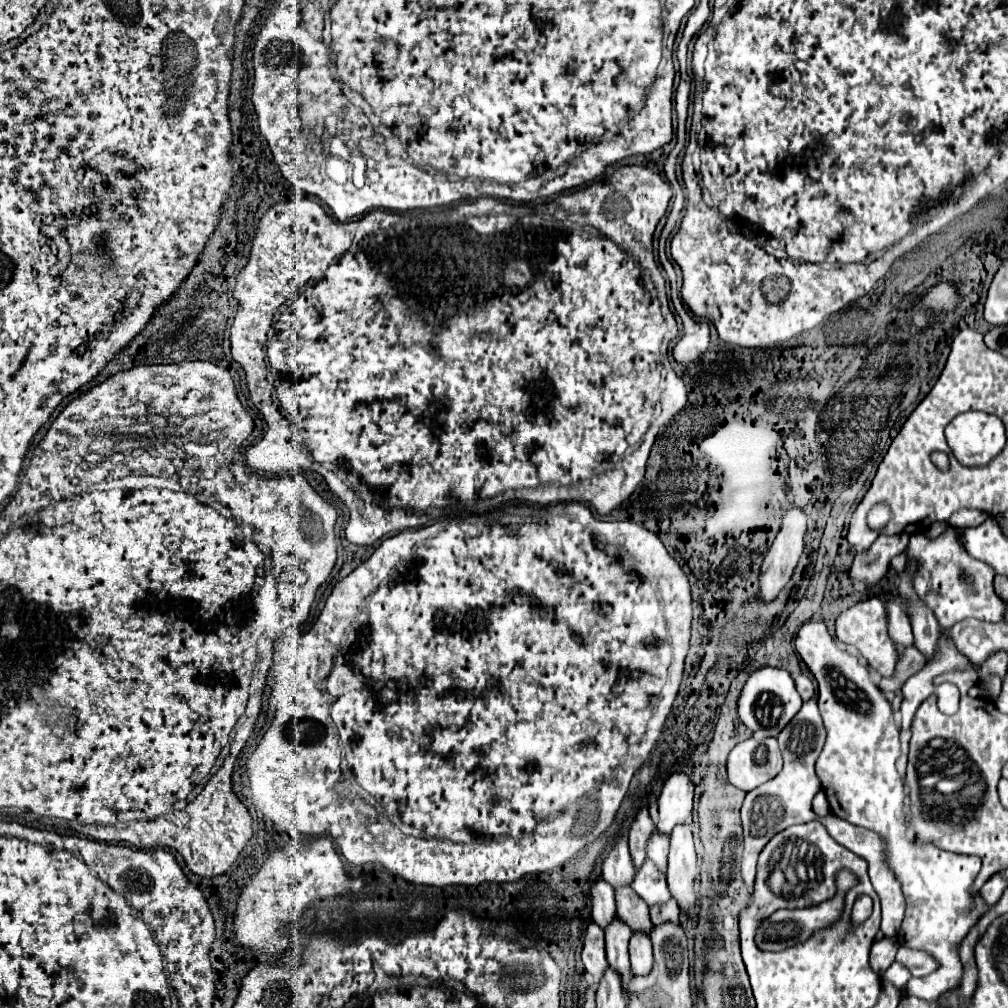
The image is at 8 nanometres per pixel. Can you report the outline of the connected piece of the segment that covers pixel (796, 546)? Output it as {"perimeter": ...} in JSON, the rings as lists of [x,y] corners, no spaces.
{"perimeter":[[[790,508],[782,516],[780,532],[764,556],[760,574],[760,598],[762,602],[772,602],[776,594],[790,580],[798,558],[804,550],[806,514],[800,508]]]}

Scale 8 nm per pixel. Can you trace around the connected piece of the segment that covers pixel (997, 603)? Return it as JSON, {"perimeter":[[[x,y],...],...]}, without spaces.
{"perimeter":[[[948,526],[936,540],[928,540],[924,534],[912,534],[906,554],[918,560],[918,572],[914,578],[914,590],[934,610],[940,628],[952,628],[964,618],[978,618],[986,622],[1002,622],[1006,614],[1006,602],[994,592],[994,572],[984,562],[970,558],[960,548],[960,532]]]}

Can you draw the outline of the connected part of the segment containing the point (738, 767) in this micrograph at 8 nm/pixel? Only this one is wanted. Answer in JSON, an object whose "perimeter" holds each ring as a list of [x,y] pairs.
{"perimeter":[[[748,738],[728,756],[728,780],[748,792],[774,778],[782,768],[776,738]]]}

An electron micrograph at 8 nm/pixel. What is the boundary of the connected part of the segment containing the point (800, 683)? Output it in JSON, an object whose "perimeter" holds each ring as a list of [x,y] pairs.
{"perimeter":[[[800,674],[800,676],[796,678],[796,688],[798,688],[802,700],[810,700],[810,698],[814,698],[816,695],[814,682],[810,680],[810,678],[806,678],[804,674]]]}

